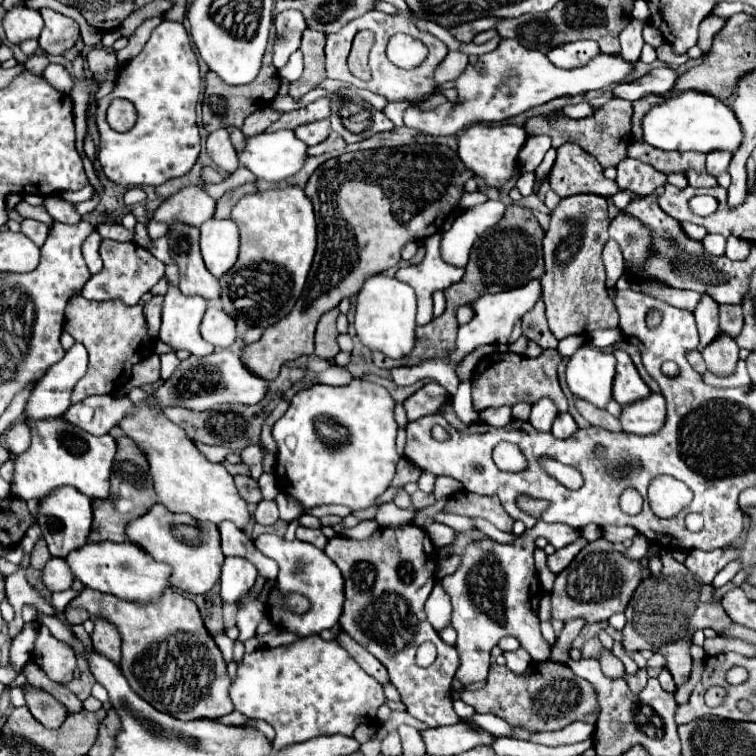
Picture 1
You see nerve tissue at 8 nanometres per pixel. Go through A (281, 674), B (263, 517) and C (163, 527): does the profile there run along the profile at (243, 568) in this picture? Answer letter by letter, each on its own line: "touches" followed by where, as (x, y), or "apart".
A: apart
B: apart
C: touches (221, 569)

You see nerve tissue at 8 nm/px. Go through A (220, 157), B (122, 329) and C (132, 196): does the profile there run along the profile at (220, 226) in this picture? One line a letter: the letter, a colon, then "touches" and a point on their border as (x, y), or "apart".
A: apart
B: apart
C: apart

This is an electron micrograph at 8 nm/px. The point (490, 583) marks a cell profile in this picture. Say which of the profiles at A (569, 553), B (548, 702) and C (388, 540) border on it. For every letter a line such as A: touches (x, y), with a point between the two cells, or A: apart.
A: touches (568, 543)
B: touches (540, 661)
C: touches (458, 659)

